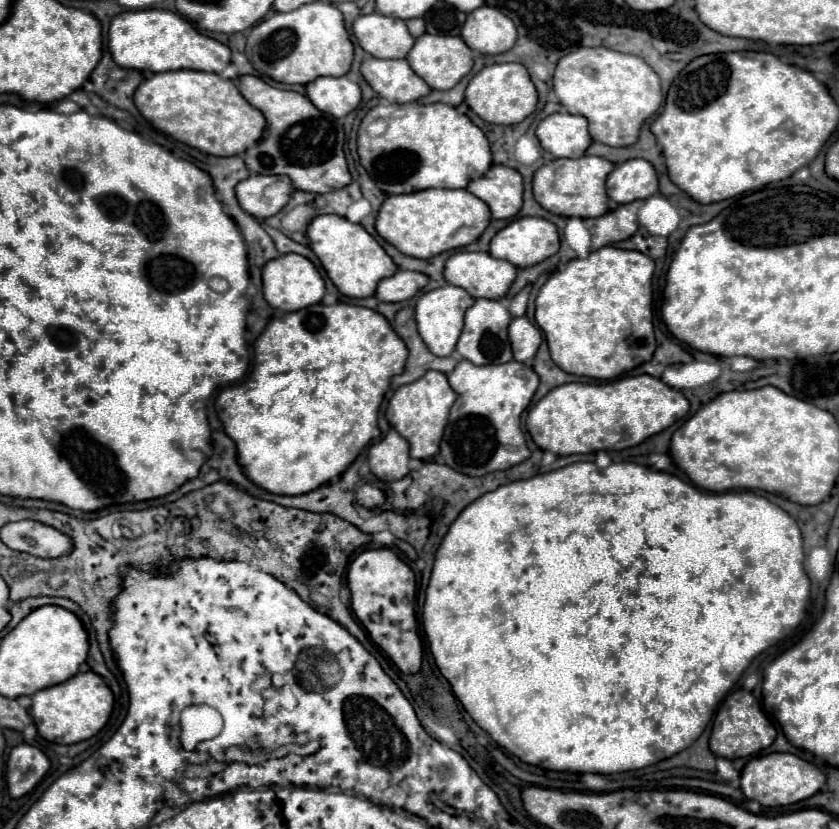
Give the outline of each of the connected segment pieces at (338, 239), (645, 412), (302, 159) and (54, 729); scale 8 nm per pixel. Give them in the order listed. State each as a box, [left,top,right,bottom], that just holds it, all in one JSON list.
[[307,214,397,298],[527,374,689,456],[237,76,351,194],[31,672,113,744]]

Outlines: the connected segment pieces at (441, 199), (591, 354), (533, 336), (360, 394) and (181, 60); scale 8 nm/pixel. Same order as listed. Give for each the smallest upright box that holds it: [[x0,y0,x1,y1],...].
[[375,188,491,258],[535,246,657,380],[509,316,541,362],[215,302,407,496],[109,8,231,74]]

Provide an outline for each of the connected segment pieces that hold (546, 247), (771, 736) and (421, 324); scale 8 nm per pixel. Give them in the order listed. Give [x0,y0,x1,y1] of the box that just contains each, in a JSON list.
[[489,216,559,268],[709,690,777,760],[415,286,473,356]]

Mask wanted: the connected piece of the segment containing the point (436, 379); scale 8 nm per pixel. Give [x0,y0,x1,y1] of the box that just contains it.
[385,370,457,460]

